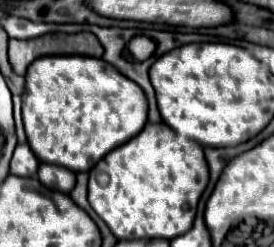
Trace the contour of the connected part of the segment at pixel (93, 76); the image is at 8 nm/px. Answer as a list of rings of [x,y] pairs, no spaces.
[[[37,58],[25,74],[23,124],[27,142],[39,162],[89,172],[107,152],[137,136],[147,122],[145,92],[101,58]]]

